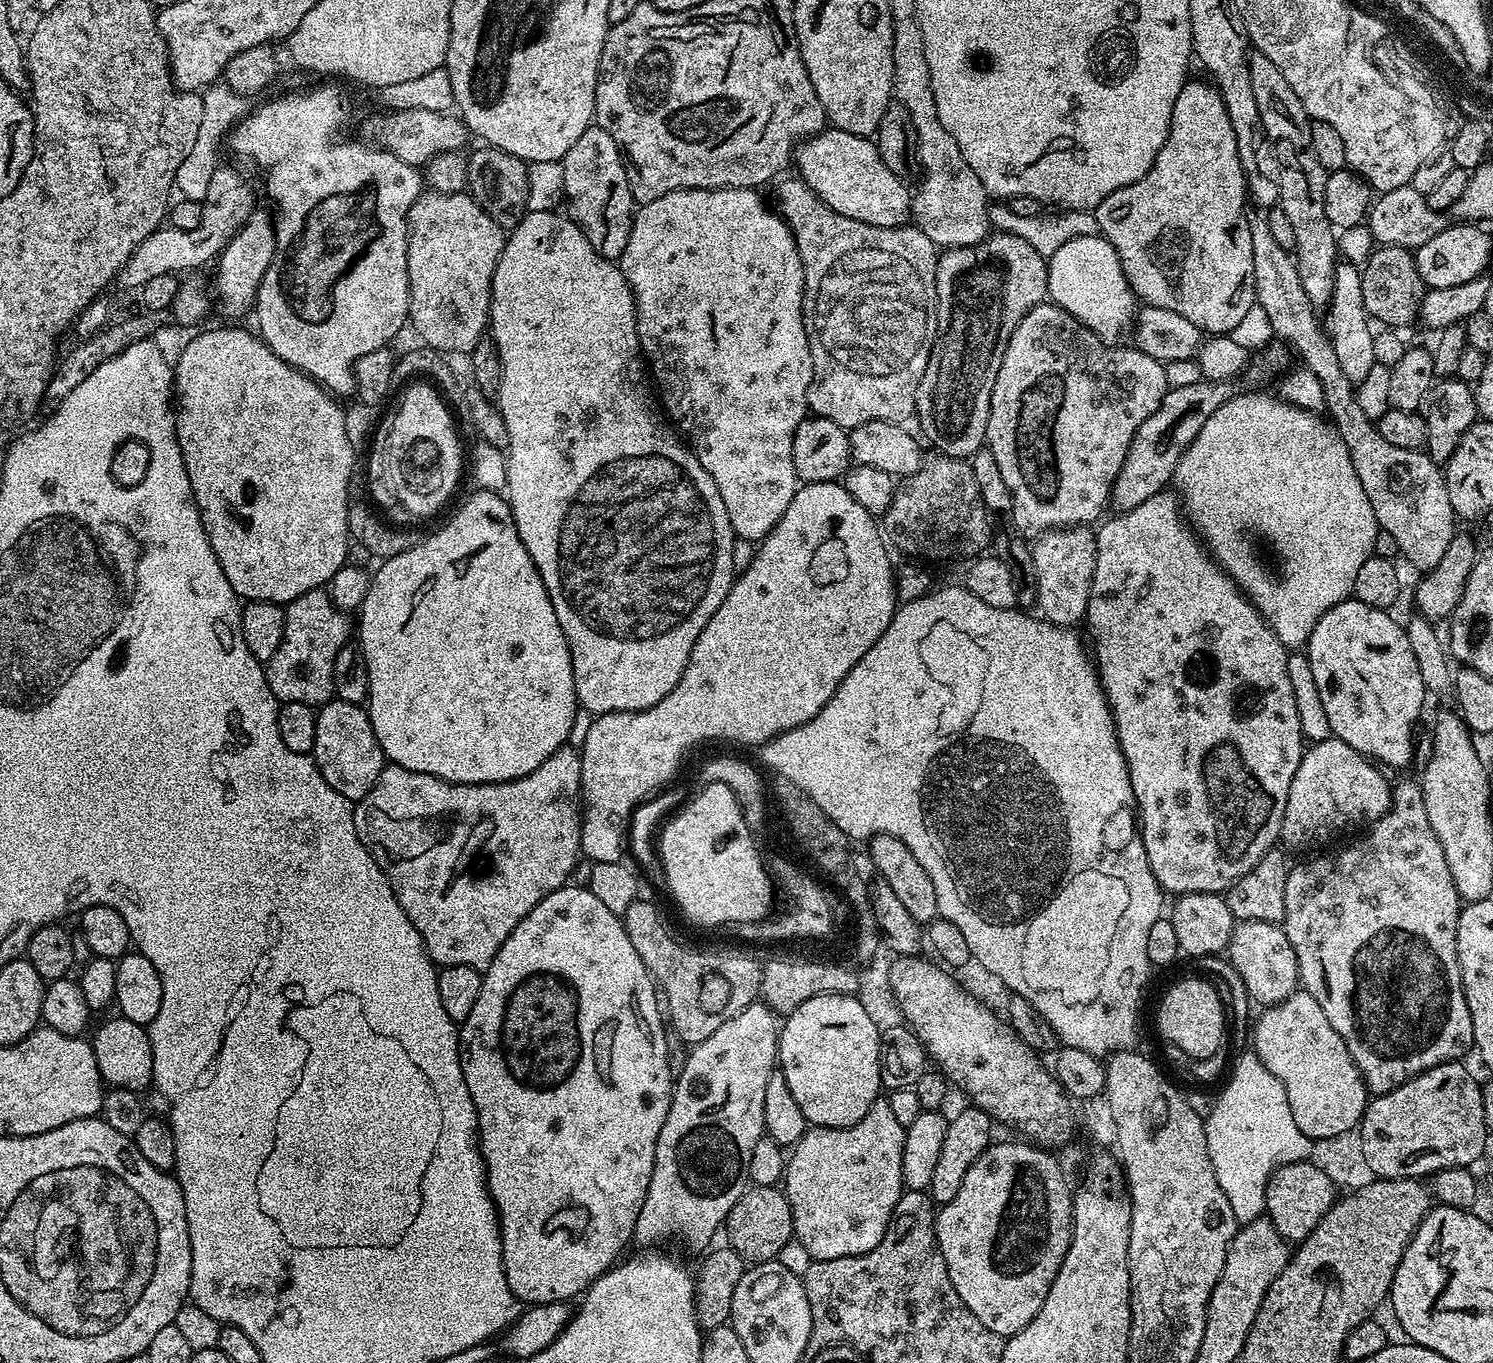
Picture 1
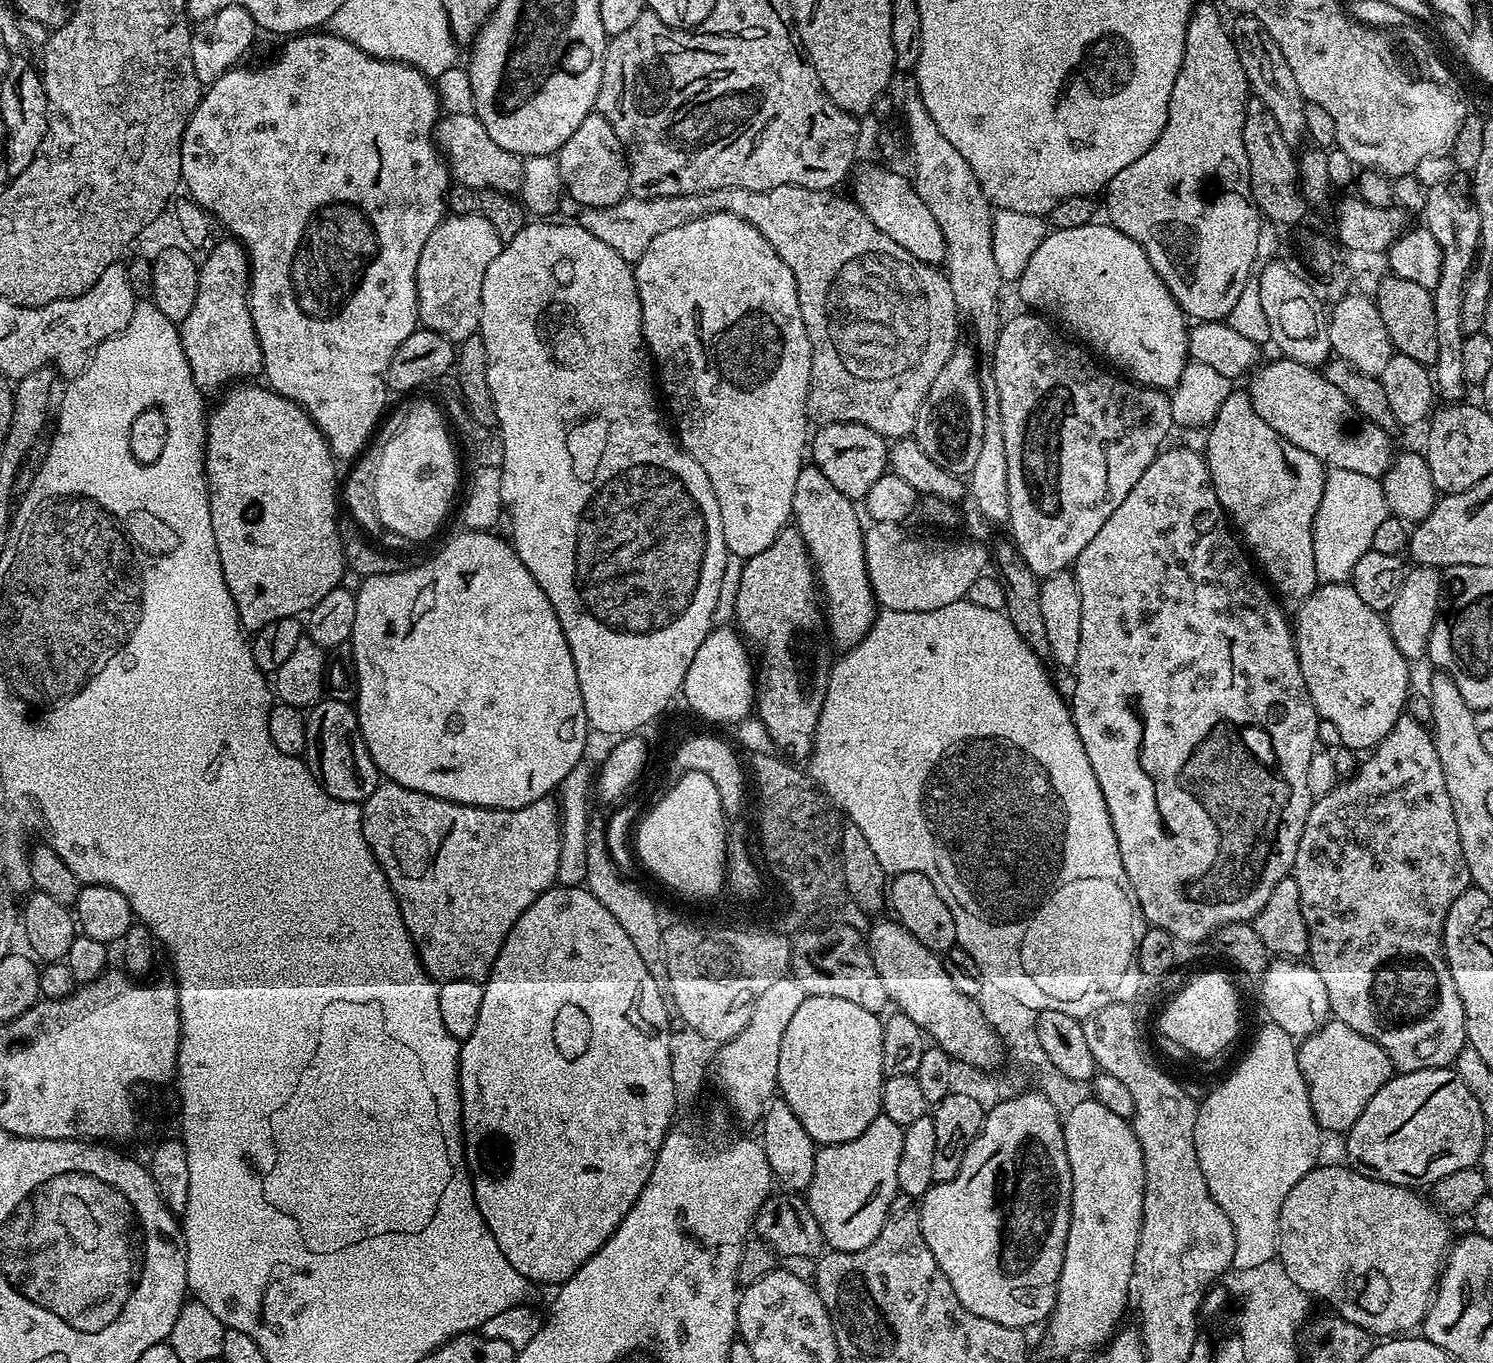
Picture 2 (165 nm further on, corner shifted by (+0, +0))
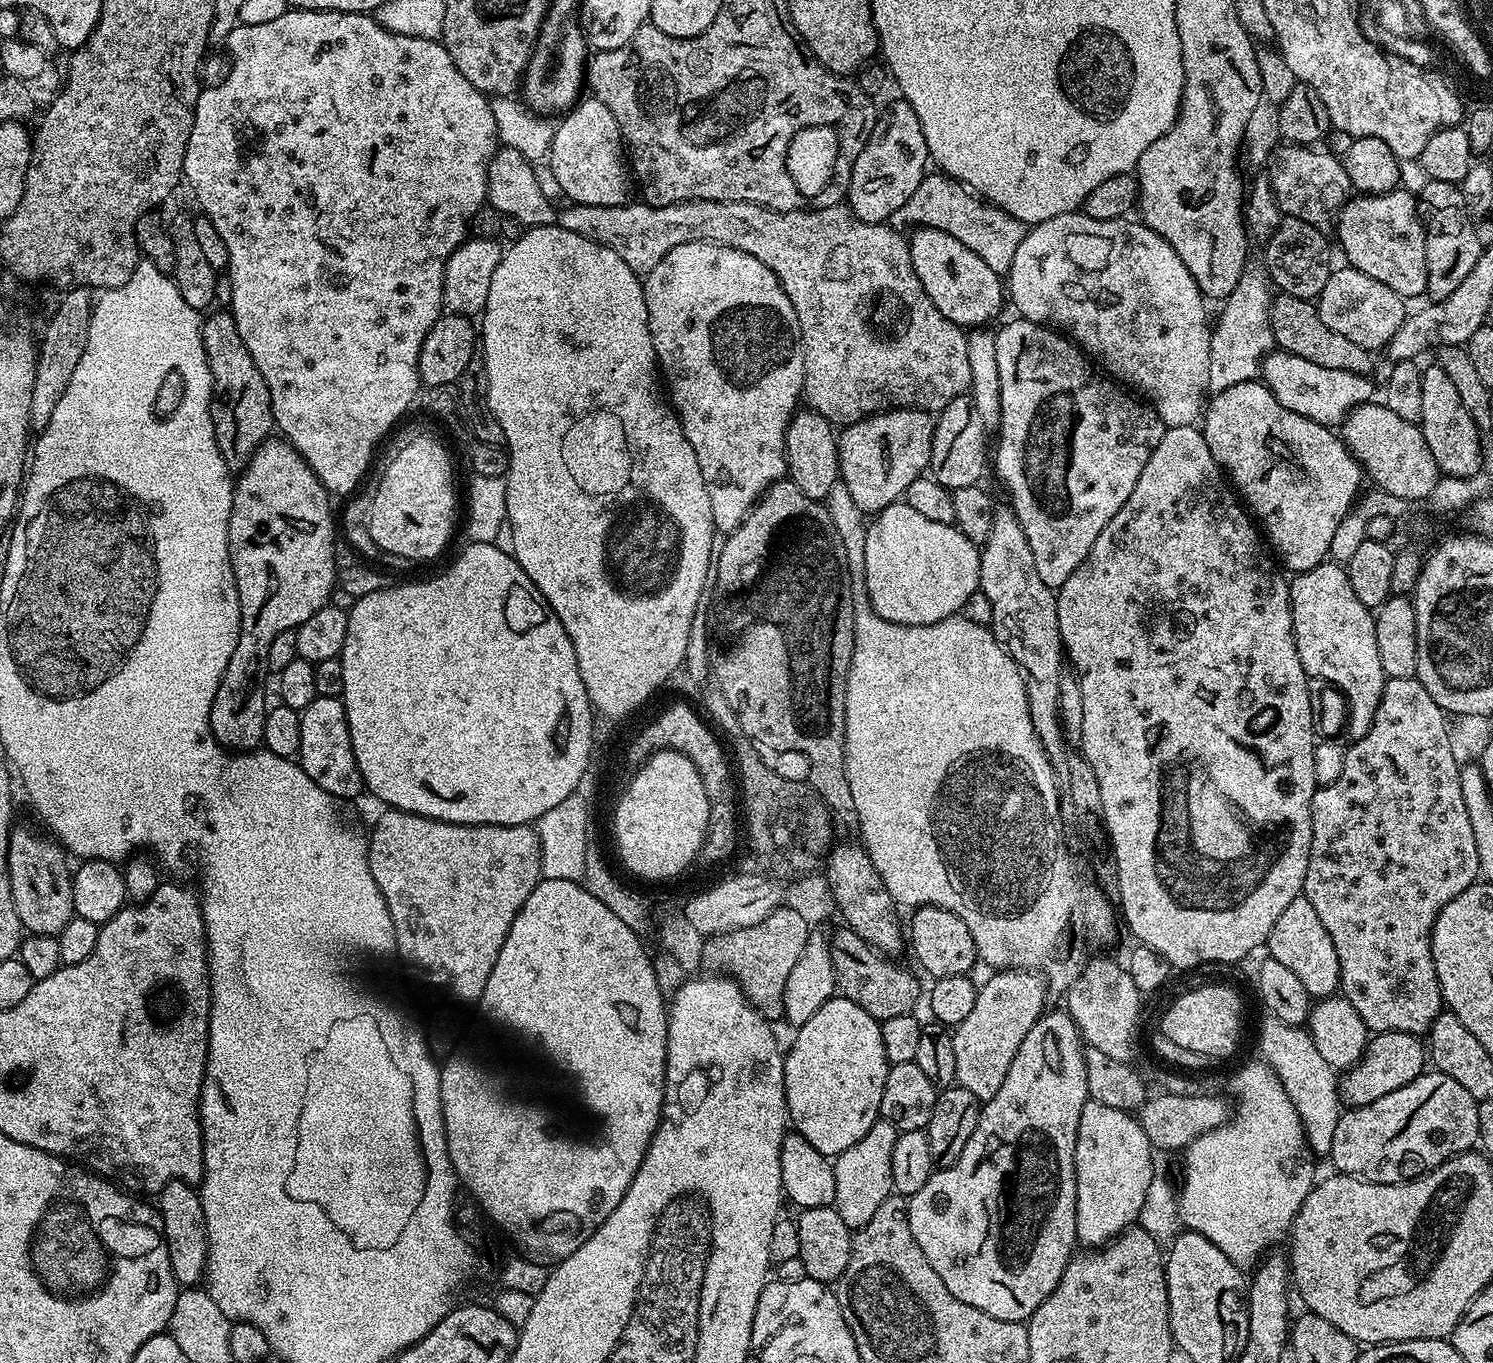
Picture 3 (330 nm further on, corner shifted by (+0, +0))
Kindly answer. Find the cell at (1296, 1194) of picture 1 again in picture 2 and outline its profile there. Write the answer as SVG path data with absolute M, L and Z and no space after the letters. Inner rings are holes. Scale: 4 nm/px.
M1326 1165L1312 1168L1310 1174L1306 1174L1306 1178L1302 1178L1302 1182L1298 1182L1298 1186L1294 1186L1290 1194L1286 1194L1286 1202L1282 1202L1276 1235L1278 1259L1298 1289L1302 1290L1308 1298L1317 1296L1318 1299L1325 1300L1332 1307L1329 1309L1334 1310L1335 1315L1346 1318L1346 1322L1354 1322L1354 1326L1362 1326L1362 1330L1371 1332L1376 1338L1396 1338L1401 1334L1411 1333L1408 1332L1411 1328L1419 1329L1423 1325L1424 1316L1428 1312L1428 1306L1432 1303L1433 1295L1438 1287L1450 1241L1453 1239L1445 1213L1441 1212L1427 1195L1424 1195L1425 1197L1420 1195L1424 1194L1397 1184L1387 1184L1378 1182L1374 1178L1366 1178L1350 1166Z

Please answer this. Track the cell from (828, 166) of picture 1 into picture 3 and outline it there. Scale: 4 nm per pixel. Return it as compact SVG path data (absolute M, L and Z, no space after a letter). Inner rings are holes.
M917 227L913 232L916 233L908 240L910 262L930 302L934 302L940 313L950 318L950 322L959 328L976 330L991 325L988 323L999 314L1004 300L1006 304L1006 288L1002 276L992 270L974 250L941 229Z

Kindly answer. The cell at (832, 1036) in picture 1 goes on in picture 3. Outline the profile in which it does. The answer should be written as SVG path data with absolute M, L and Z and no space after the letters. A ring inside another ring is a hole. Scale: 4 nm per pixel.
M837 994L824 1003L822 1010L818 1010L810 1022L795 1029L796 1037L789 1048L787 1045L784 1052L784 1097L788 1118L791 1127L823 1156L835 1158L842 1154L842 1150L850 1150L850 1146L862 1139L880 1116L882 1086L886 1086L890 1067L882 1046L880 1026L881 1021L866 1014L862 1006Z

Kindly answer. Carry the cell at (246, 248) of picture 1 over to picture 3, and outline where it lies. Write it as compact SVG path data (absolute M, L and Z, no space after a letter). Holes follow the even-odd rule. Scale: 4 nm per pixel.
M231 311L215 312L202 320L202 346L212 375L212 421L222 458L233 473L239 474L273 435L272 403L266 378L262 378L258 366L254 366L254 358L250 358L250 350L246 350L246 342L242 342L238 334Z

